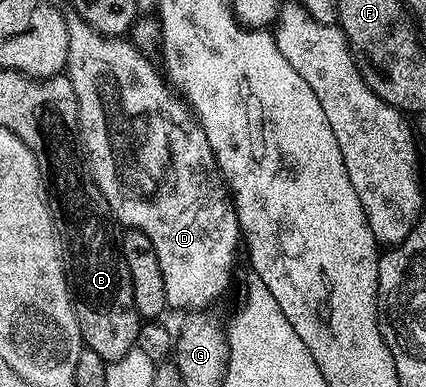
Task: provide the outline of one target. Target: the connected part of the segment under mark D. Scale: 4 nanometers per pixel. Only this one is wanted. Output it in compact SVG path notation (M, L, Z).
M73 16L69 20L66 75L74 87L74 95L78 103L78 111L80 112L78 137L82 142L83 152L86 154L86 164L92 174L92 180L102 191L113 218L121 226L124 224L124 227L128 229L138 230L142 235L146 235L146 239L150 239L150 243L154 243L154 255L158 255L158 267L162 267L162 279L166 283L168 309L172 311L174 309L204 309L207 305L214 304L227 291L228 284L232 281L232 264L236 261L236 248L241 248L242 245L240 224L238 223L234 198L224 183L224 176L220 174L220 168L214 159L214 151L210 147L199 121L196 120L187 104L166 84L161 70L157 66L156 69L128 42L128 39L104 37L78 16Z

